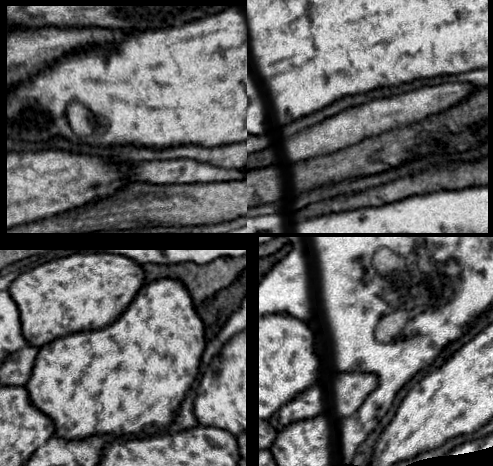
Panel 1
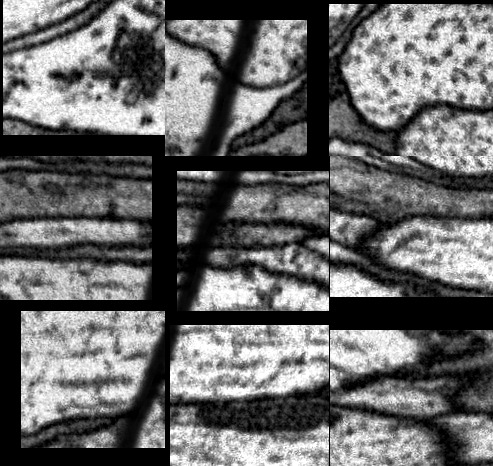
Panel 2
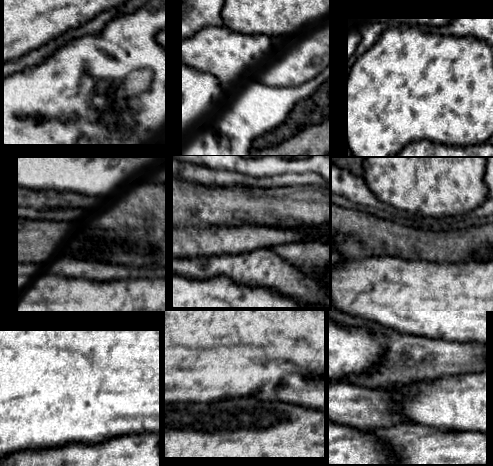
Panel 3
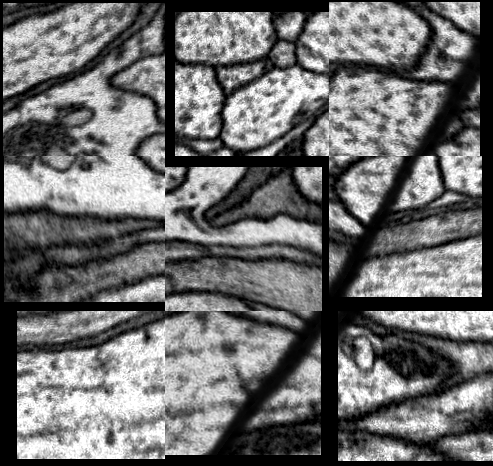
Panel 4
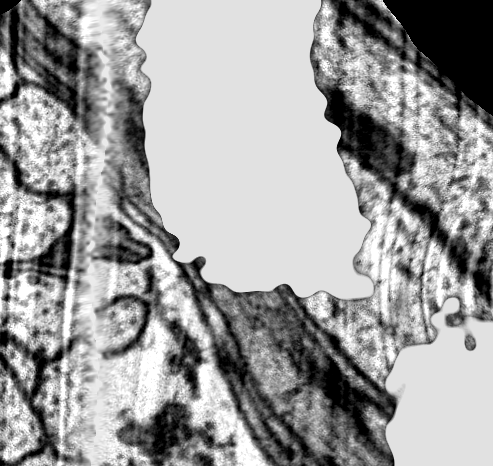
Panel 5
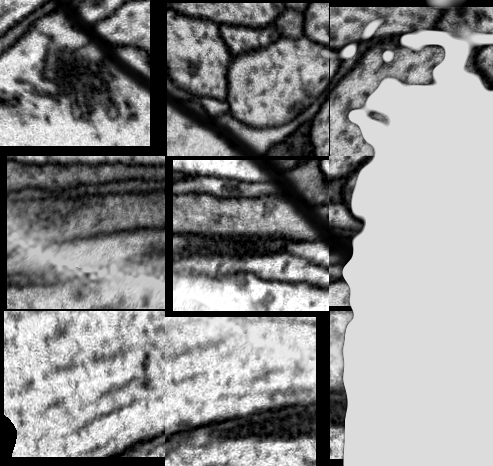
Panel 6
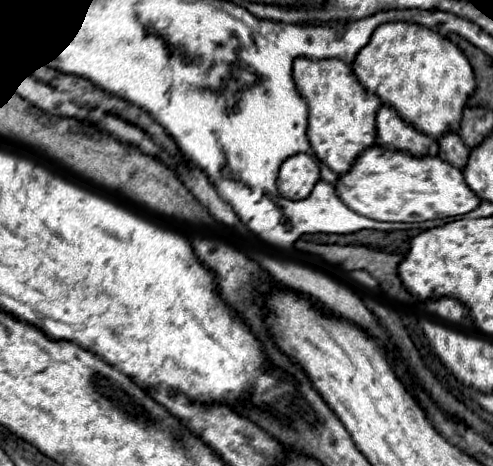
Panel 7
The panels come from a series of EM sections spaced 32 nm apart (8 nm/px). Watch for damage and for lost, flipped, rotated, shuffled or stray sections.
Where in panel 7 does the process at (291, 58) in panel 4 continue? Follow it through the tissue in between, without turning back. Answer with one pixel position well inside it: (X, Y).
(453, 151)

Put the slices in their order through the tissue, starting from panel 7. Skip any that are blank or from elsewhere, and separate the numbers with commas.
7, 5, 3, 2, 6, 1, 4

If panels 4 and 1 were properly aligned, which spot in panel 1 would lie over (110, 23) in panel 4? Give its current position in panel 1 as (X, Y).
(392, 440)

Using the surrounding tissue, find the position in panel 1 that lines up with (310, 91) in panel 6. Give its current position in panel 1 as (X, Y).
(216, 375)

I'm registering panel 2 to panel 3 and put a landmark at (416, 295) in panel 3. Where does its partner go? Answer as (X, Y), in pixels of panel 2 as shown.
(447, 249)

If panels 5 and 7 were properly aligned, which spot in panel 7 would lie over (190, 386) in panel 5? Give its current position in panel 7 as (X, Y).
(221, 139)

